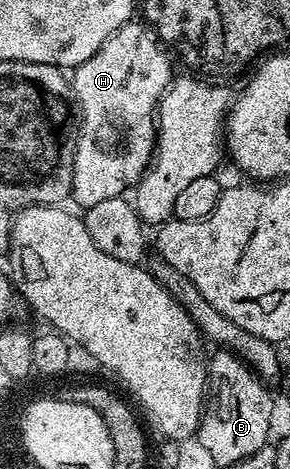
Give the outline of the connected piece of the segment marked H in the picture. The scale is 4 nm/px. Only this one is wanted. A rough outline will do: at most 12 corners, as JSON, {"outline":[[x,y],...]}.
{"outline":[[141,22],[72,69],[89,132],[125,132],[118,152],[76,145],[78,209],[125,196],[157,148],[169,87]]}

